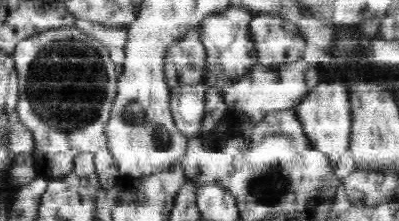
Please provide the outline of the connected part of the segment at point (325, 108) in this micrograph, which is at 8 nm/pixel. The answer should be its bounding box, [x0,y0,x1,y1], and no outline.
[297,83,353,167]

